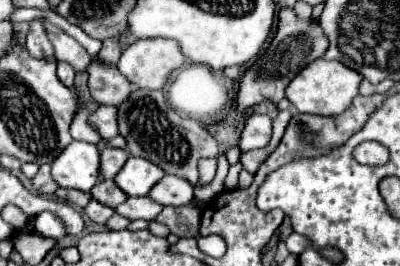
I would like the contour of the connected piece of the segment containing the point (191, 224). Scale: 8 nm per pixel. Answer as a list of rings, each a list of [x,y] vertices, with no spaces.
[[[164,206],[156,216],[158,222],[166,224],[176,236],[198,236],[200,210],[194,206]]]

